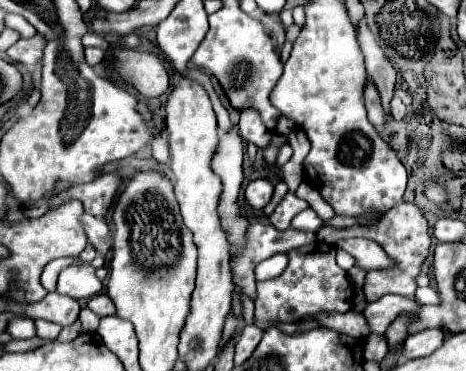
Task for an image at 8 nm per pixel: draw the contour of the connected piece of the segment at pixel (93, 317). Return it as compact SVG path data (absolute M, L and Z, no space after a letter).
M81 308L79 322L81 322L83 332L95 332L97 326L99 326L99 316L95 312L91 312L89 308Z

